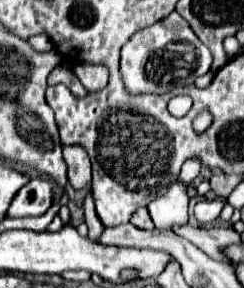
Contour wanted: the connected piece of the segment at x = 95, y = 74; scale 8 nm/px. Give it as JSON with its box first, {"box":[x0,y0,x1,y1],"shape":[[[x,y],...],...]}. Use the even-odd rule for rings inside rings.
{"box":[73,63,107,93],"shape":[[[77,63],[73,67],[75,75],[83,83],[83,87],[89,93],[95,93],[107,85],[107,69],[103,65],[89,65],[89,63]]]}

